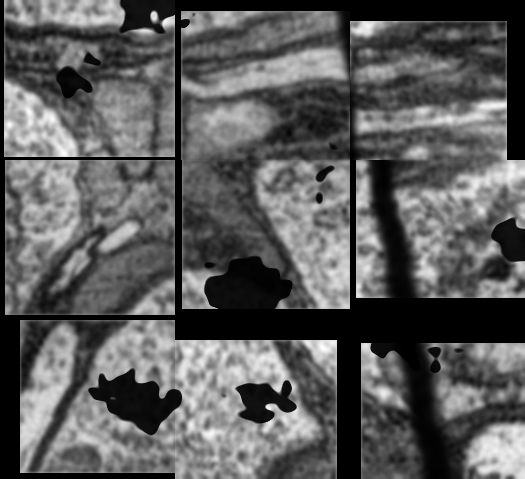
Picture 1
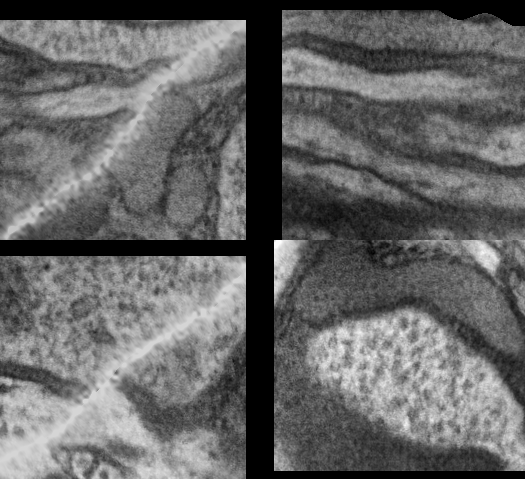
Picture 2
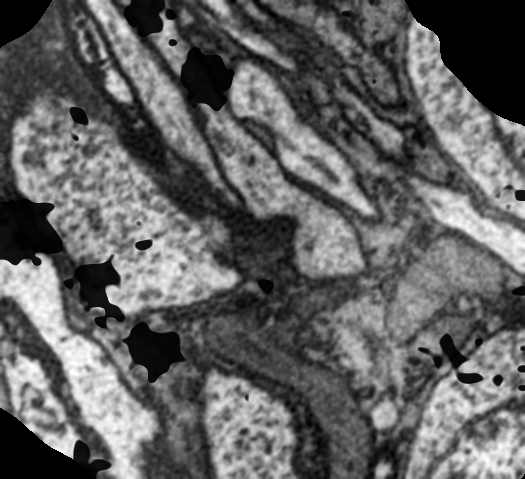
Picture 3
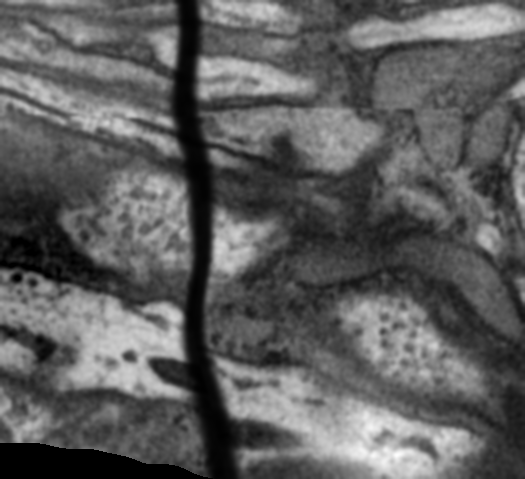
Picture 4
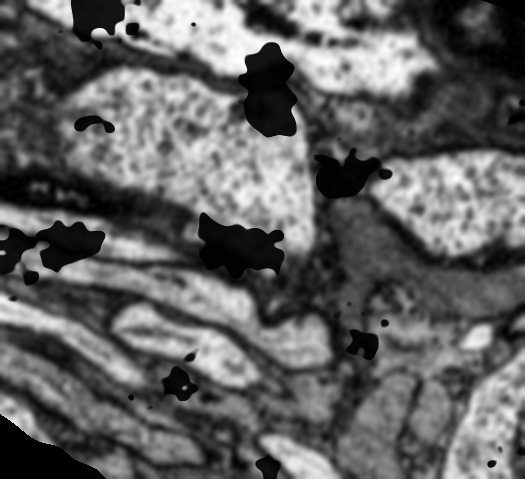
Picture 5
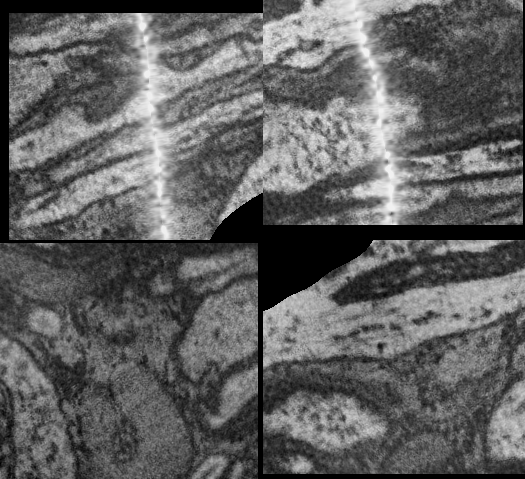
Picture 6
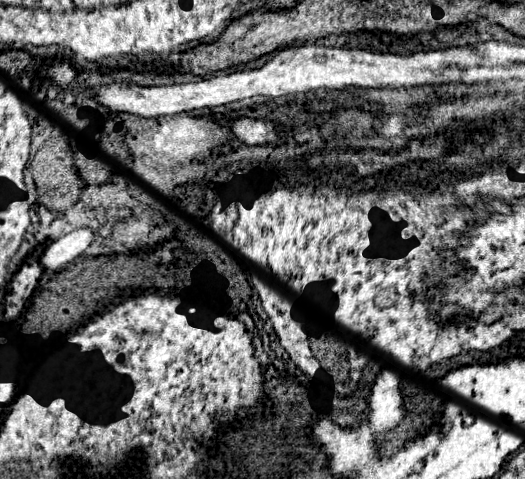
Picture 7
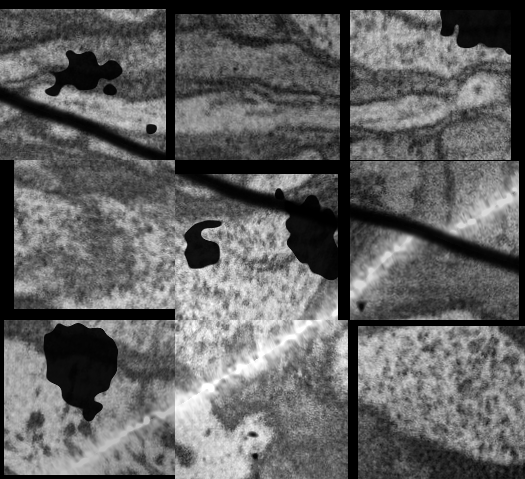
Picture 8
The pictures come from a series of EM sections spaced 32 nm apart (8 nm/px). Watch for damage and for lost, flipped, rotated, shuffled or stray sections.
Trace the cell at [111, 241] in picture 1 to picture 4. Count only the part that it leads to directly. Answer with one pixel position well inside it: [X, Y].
[487, 236]

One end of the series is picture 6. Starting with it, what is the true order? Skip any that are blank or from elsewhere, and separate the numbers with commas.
6, 4, 3, 5, 2, 8, 7, 1

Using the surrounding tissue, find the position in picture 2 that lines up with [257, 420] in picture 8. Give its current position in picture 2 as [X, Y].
[195, 447]

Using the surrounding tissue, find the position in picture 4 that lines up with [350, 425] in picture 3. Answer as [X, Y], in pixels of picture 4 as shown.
[463, 263]

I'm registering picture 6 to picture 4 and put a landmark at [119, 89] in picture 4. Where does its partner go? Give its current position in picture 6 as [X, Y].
[178, 22]

